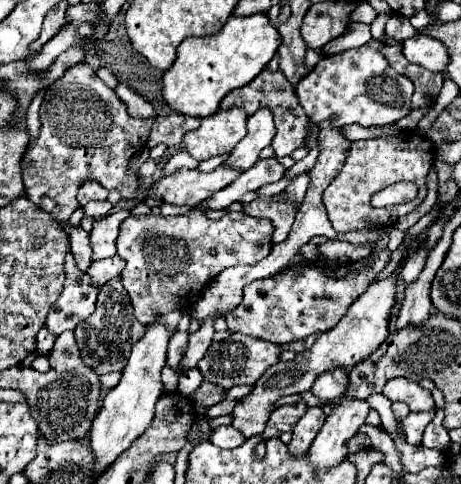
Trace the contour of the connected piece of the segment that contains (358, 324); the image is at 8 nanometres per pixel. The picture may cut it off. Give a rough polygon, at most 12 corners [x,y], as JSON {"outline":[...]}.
{"outline":[[397,273],[379,279],[331,331],[259,377],[231,425],[263,433],[271,405],[351,371],[387,339]]}

